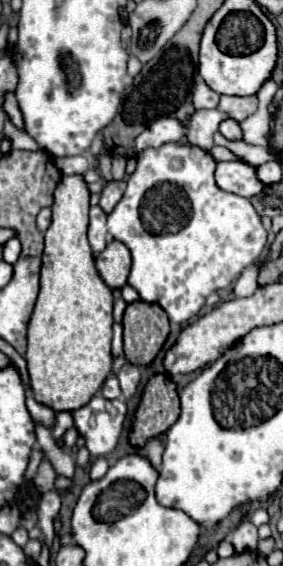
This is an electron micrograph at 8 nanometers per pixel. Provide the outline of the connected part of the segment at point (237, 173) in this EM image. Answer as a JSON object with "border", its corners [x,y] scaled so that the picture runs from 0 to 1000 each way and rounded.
{"border":[[[852,281],[767,288],[760,320],[767,320],[774,334],[830,341],[830,345],[852,345],[852,348],[894,348],[901,341],[915,341],[936,330],[901,313],[894,292],[852,284]]]}

